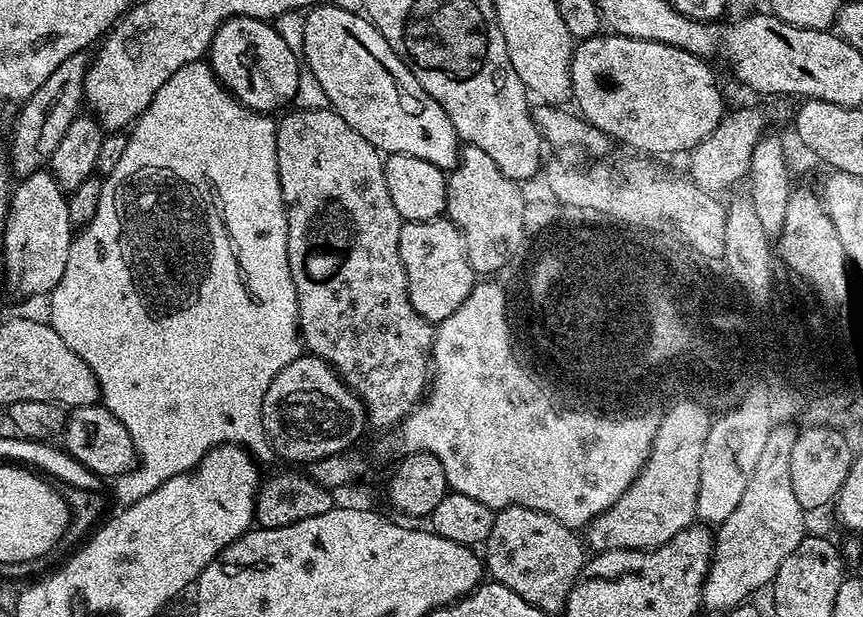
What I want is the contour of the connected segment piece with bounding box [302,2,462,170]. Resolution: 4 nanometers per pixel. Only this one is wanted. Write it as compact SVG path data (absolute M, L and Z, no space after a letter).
M324 2L321 8L313 7L304 16L304 24L302 60L325 90L333 112L338 113L355 132L362 134L362 138L366 138L366 142L370 142L381 153L422 158L445 170L456 167L462 141L456 135L450 118L442 110L442 106L438 106L438 102L434 102L434 98L430 98L430 94L422 90L418 78L414 78L412 71L402 62L402 58L398 58L390 42L382 38L367 15L340 10L331 2Z

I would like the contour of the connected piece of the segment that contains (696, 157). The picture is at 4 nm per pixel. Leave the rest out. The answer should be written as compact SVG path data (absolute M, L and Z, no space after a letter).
M740 108L737 112L729 111L720 125L697 148L693 148L690 153L688 168L690 179L699 188L705 188L707 192L713 194L723 193L723 188L728 188L731 184L743 181L748 175L748 167L752 161L754 148L758 142L766 135L768 120L764 117L764 112L760 108Z

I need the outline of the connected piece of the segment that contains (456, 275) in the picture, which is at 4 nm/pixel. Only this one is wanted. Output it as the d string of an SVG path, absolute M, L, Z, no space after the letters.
M447 218L401 223L398 250L408 279L408 297L414 310L429 322L450 318L472 292L474 273L466 258L464 240Z

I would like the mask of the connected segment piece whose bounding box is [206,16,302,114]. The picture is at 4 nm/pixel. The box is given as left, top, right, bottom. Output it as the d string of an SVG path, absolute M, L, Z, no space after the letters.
M231 16L220 24L220 29L214 34L212 44L209 46L206 56L212 65L212 72L220 79L221 84L247 108L253 112L265 114L275 113L275 108L283 109L284 103L295 101L296 91L299 89L299 78L302 64L297 60L248 60L250 48L254 48L256 40L262 40L262 36L272 36L270 30L266 30L269 21L255 20L249 16Z

